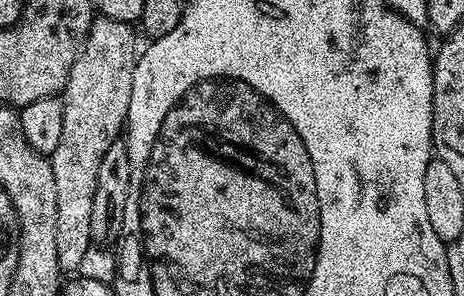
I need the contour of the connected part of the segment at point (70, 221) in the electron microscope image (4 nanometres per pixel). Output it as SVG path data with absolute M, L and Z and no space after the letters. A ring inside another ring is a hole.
M94 16L87 39L60 94L63 131L51 160L55 171L55 255L59 255L59 267L65 275L77 273L83 255L87 255L93 244L91 206L95 200L99 162L107 147L122 136L129 119L131 83L139 56L137 37L138 30L128 21Z

